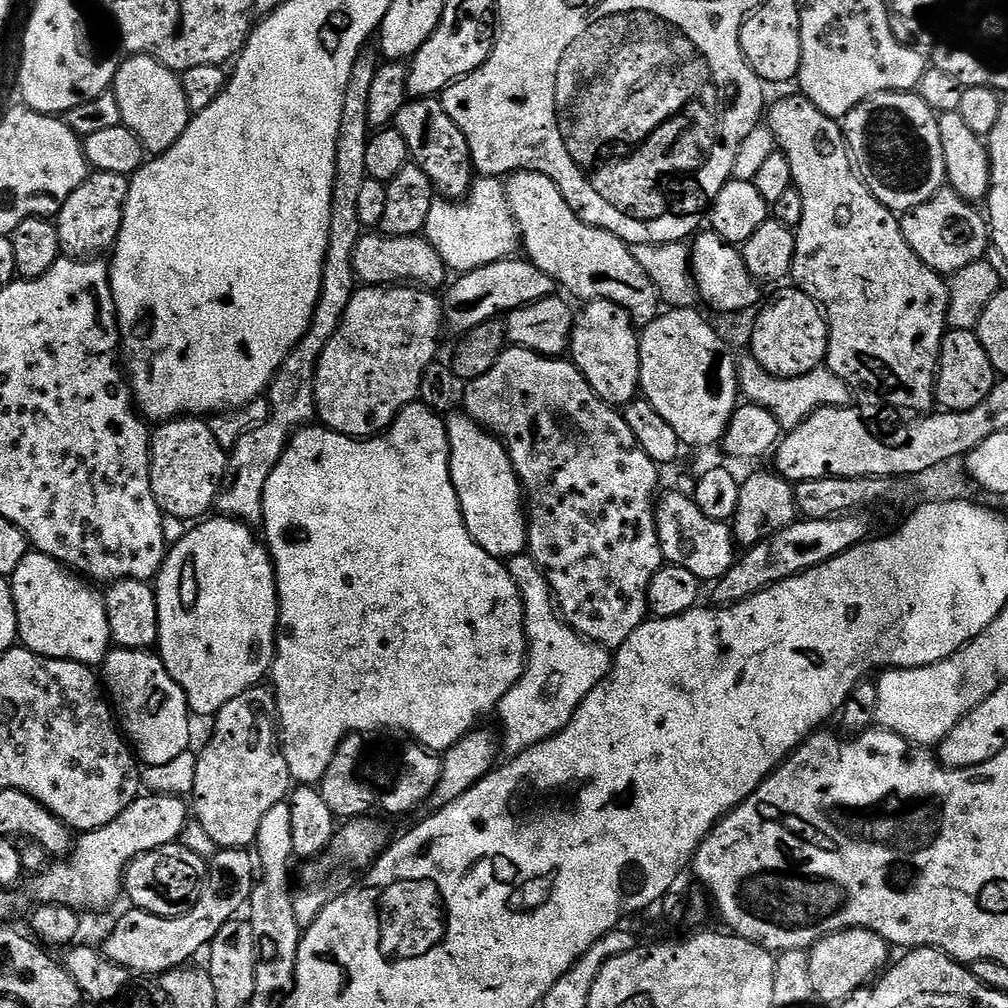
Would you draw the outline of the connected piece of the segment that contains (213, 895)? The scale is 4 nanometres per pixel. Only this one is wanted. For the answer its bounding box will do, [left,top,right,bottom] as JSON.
[102,848,254,978]

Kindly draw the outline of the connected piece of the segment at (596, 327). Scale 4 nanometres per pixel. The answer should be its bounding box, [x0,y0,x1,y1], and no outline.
[570,300,640,406]

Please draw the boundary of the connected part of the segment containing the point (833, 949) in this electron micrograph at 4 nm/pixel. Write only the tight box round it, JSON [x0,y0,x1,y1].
[808,928,889,1004]

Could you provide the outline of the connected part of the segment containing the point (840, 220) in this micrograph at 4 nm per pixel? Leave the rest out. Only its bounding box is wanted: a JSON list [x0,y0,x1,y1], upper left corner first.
[766,94,950,414]

